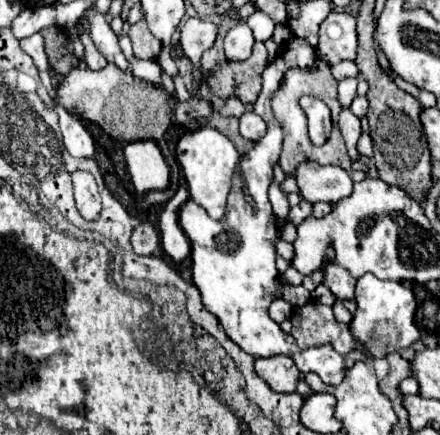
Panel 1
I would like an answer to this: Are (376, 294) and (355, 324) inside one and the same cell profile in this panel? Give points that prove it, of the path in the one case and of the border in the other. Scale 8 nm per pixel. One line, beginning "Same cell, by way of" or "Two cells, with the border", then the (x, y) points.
Same cell, by way of (362, 322)

